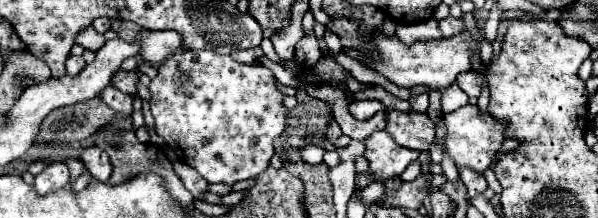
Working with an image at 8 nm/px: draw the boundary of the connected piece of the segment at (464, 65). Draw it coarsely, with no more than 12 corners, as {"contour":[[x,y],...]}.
{"contour":[[469,30],[405,46],[375,32],[367,58],[397,86],[447,88],[471,70]]}

